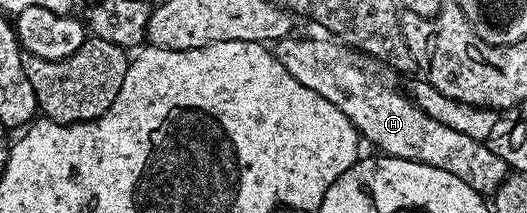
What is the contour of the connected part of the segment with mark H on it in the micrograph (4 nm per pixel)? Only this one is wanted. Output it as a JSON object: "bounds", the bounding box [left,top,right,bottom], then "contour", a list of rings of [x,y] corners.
{"bounds":[273,38,509,194],"contour":[[[288,38],[278,41],[274,45],[273,51],[275,57],[281,62],[281,66],[285,66],[285,70],[289,70],[289,74],[293,74],[293,78],[297,78],[297,82],[301,82],[301,86],[309,86],[309,90],[316,92],[321,98],[325,98],[329,102],[333,102],[333,106],[337,106],[337,110],[341,110],[341,114],[345,114],[345,118],[349,118],[356,129],[361,133],[362,139],[367,140],[371,144],[376,144],[378,151],[385,156],[396,156],[397,158],[405,158],[406,160],[416,160],[425,166],[437,166],[437,170],[449,170],[449,174],[454,174],[457,178],[461,178],[461,182],[466,182],[468,186],[473,186],[473,190],[484,194],[493,194],[501,186],[501,182],[507,179],[509,169],[507,163],[497,154],[493,154],[493,150],[489,150],[489,146],[485,146],[481,142],[477,142],[473,138],[469,138],[469,134],[461,134],[461,130],[453,130],[449,126],[445,126],[445,122],[437,122],[437,118],[429,118],[429,114],[425,114],[425,110],[421,110],[415,105],[414,99],[410,95],[399,93],[399,88],[395,85],[396,77],[392,75],[386,67],[380,66],[378,63],[372,62],[370,59],[361,58],[360,53],[344,46],[342,43],[336,42],[331,38],[323,38],[327,40],[295,40],[296,38]]]}

